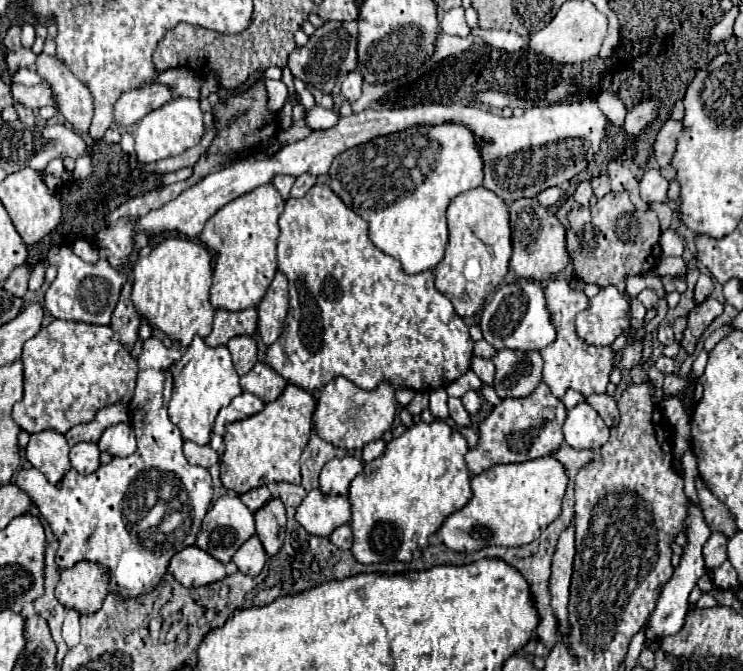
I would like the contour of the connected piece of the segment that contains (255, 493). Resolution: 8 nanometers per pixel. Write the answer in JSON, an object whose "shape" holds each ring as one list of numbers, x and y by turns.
{"shape":[[259,486,259,488,253,488,251,492,241,494,239,498,243,500,243,504,245,504,251,512,255,512,255,510,259,510,265,502,269,502,273,496,271,496,271,492,267,490,267,486]]}

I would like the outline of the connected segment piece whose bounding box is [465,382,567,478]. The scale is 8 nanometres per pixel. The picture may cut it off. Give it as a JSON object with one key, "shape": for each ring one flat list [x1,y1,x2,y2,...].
{"shape":[[543,382,537,384,531,396,503,398,501,404,497,404,493,412,479,424,479,442,465,456,471,478,497,464,527,462,553,454,563,444,561,426,565,422,565,416,567,410,563,402,555,398]]}

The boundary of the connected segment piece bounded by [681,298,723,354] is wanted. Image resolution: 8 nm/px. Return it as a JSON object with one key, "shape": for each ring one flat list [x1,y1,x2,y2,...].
{"shape":[[707,298,705,302,697,304,689,314,687,314,687,328,681,340,681,346,687,350,687,354,693,354,697,338,703,334,703,330,723,312,723,304,715,298]]}

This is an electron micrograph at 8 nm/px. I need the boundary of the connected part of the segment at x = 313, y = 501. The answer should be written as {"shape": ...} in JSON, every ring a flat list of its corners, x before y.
{"shape":[[311,490,295,512,295,520,313,536,329,536,341,524,351,520,351,504,345,496,327,496,321,490]]}

